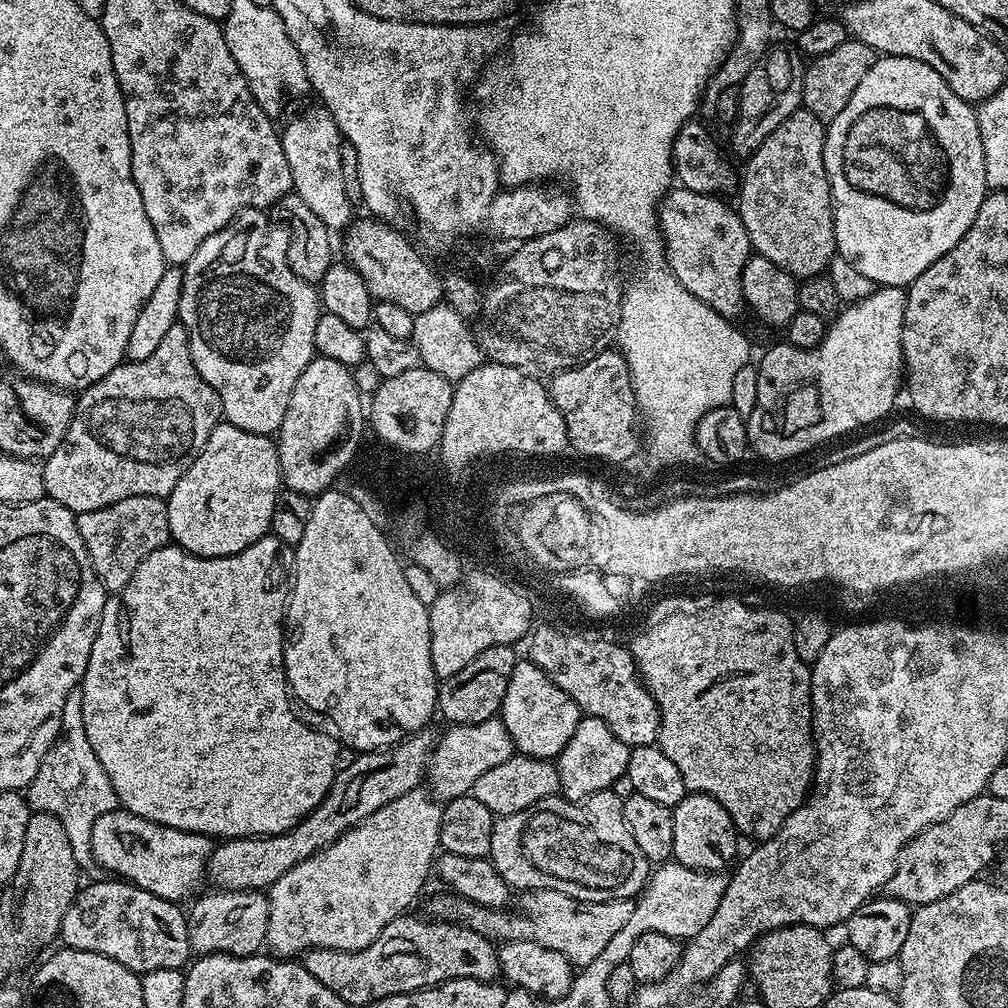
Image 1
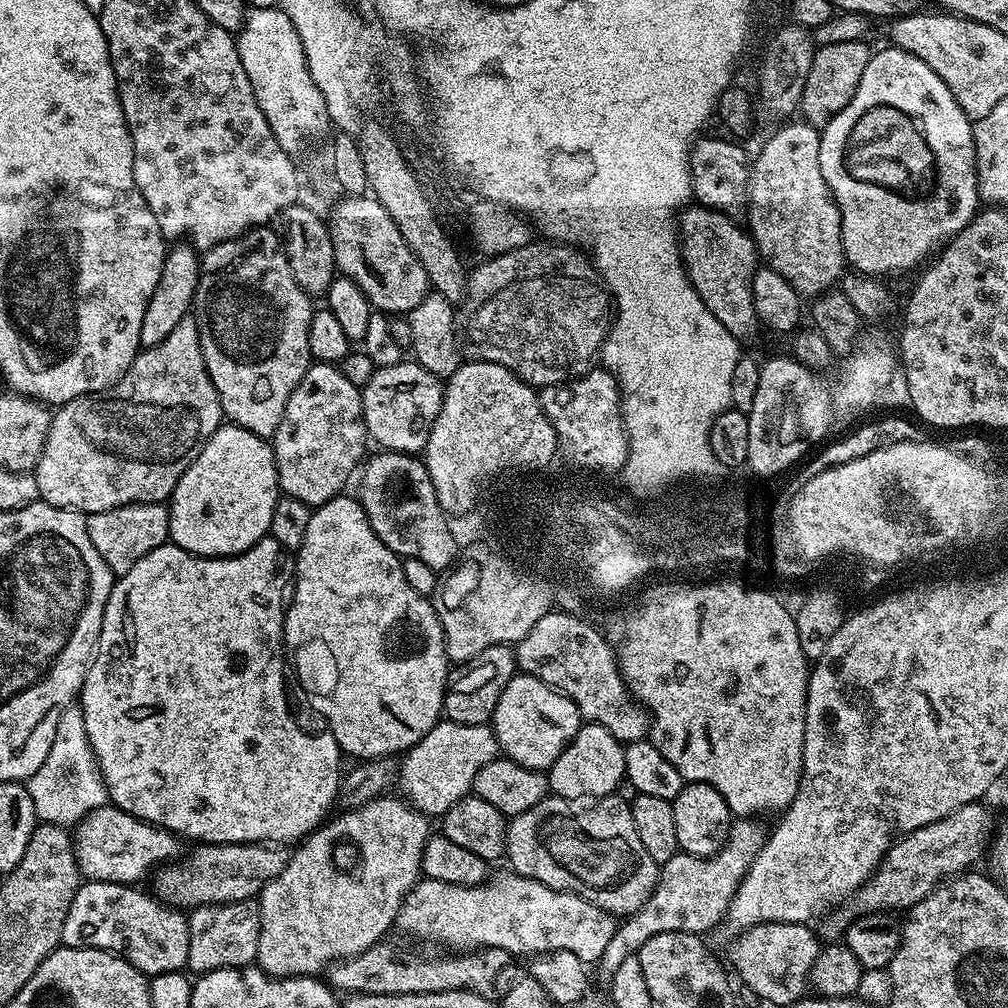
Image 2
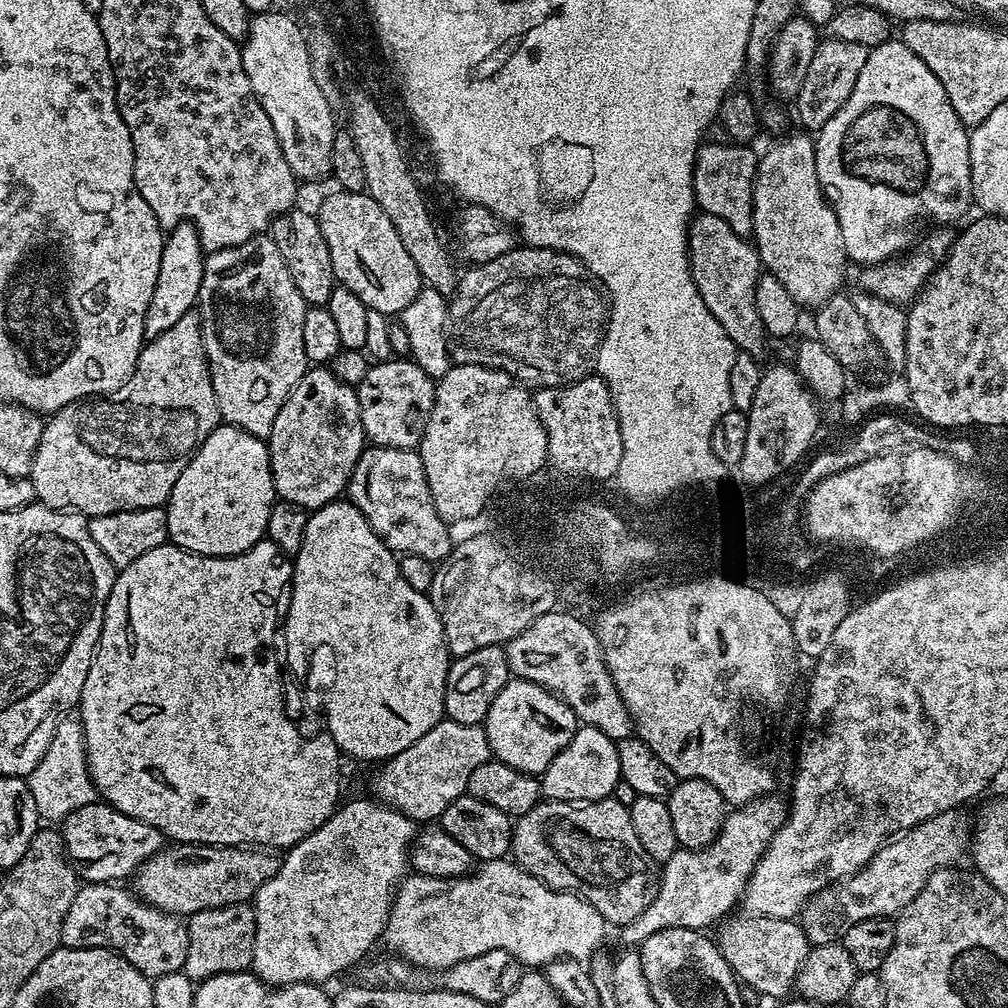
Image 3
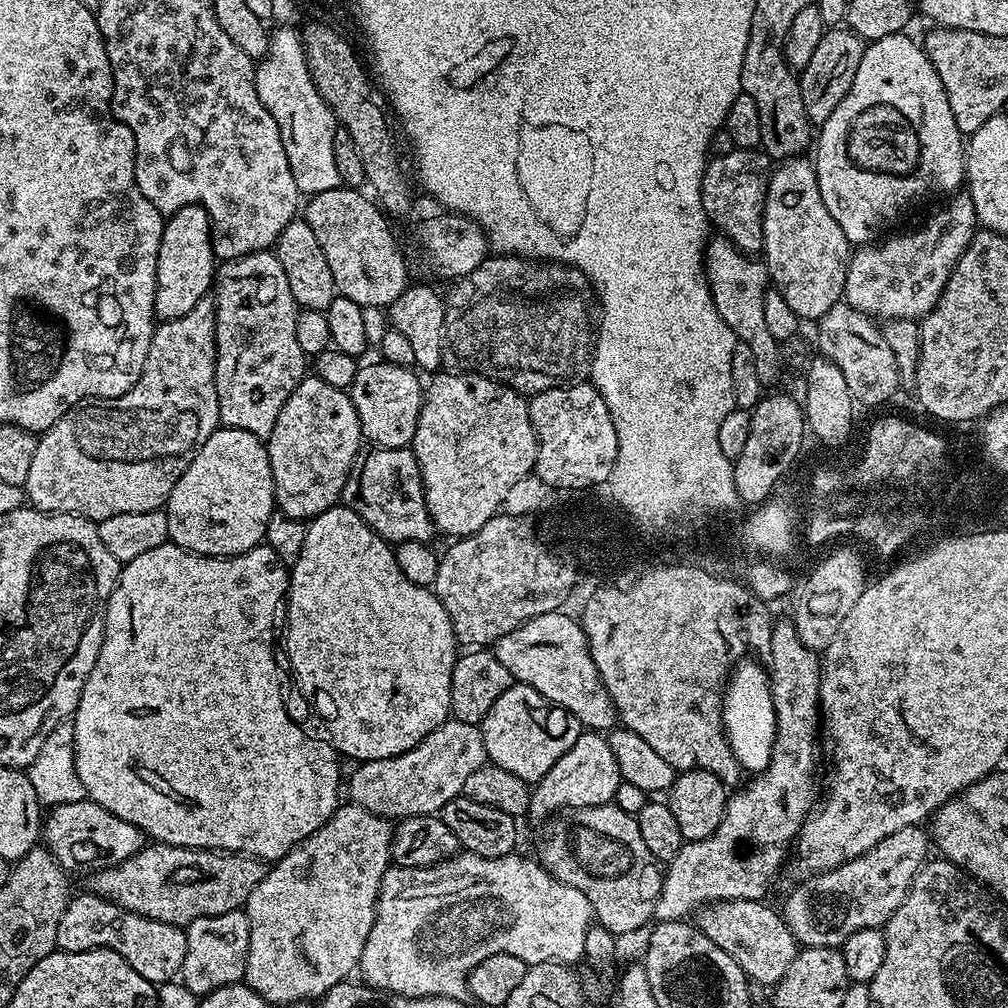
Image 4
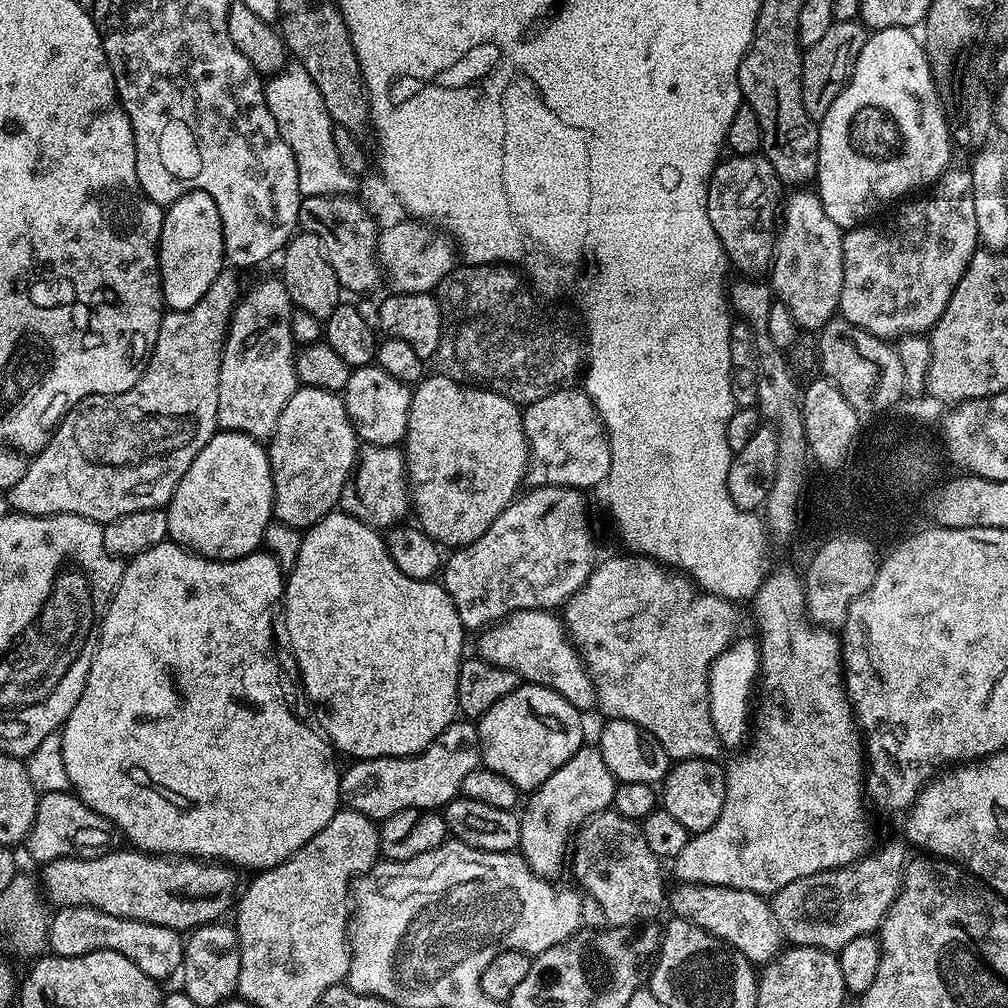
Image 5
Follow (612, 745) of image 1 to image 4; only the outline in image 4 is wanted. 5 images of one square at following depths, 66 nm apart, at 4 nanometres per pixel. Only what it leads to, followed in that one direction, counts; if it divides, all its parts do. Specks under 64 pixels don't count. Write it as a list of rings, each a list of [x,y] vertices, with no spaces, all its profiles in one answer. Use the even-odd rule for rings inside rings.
[[[595,730],[581,731],[578,742],[574,742],[574,746],[566,750],[566,754],[562,754],[554,766],[550,766],[541,780],[535,781],[528,816],[536,819],[536,822],[543,822],[561,810],[613,803],[621,782],[618,762],[614,762],[614,752],[610,750],[607,735]]]

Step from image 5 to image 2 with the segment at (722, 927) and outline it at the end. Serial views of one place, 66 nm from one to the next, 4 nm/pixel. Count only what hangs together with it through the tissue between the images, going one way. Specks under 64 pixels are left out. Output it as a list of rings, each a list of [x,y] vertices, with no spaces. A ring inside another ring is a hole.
[[[770,922],[759,924],[746,930],[738,937],[738,942],[731,945],[732,964],[740,975],[740,980],[756,996],[761,996],[768,1004],[784,1004],[790,1006],[805,995],[810,988],[812,967],[820,954],[822,940],[811,932],[808,924],[787,924],[786,922]]]

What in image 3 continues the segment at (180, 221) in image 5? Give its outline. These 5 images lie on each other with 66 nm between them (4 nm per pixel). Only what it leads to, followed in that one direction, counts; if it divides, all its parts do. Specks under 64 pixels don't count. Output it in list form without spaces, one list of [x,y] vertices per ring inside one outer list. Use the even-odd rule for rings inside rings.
[[[185,222],[167,233],[162,250],[162,266],[158,266],[158,282],[154,286],[154,298],[150,298],[150,306],[144,319],[145,341],[158,338],[158,334],[166,334],[166,330],[170,330],[170,326],[174,326],[174,322],[178,322],[182,314],[197,307],[205,255],[195,224]]]

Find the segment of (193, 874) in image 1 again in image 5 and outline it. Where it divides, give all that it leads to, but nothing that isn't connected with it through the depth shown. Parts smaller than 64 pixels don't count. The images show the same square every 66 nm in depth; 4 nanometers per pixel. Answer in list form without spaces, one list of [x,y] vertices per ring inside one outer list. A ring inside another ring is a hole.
[[[71,791],[45,792],[37,799],[34,822],[28,831],[26,847],[28,847],[29,854],[37,860],[37,865],[43,866],[58,858],[73,856],[79,860],[89,860],[103,856],[105,852],[113,851],[117,847],[116,836],[118,837],[116,825],[109,822],[102,814],[90,810],[90,806],[82,803]]]

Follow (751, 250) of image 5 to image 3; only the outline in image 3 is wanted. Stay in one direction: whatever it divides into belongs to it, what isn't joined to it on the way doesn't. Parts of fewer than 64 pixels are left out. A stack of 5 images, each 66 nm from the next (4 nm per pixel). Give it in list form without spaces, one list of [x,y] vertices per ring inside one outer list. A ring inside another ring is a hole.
[[[704,142],[696,149],[696,161],[692,167],[692,185],[696,202],[701,213],[717,215],[722,218],[734,233],[748,238],[752,234],[752,184],[756,181],[757,153],[752,153],[751,147],[735,142],[724,144],[708,144]]]

